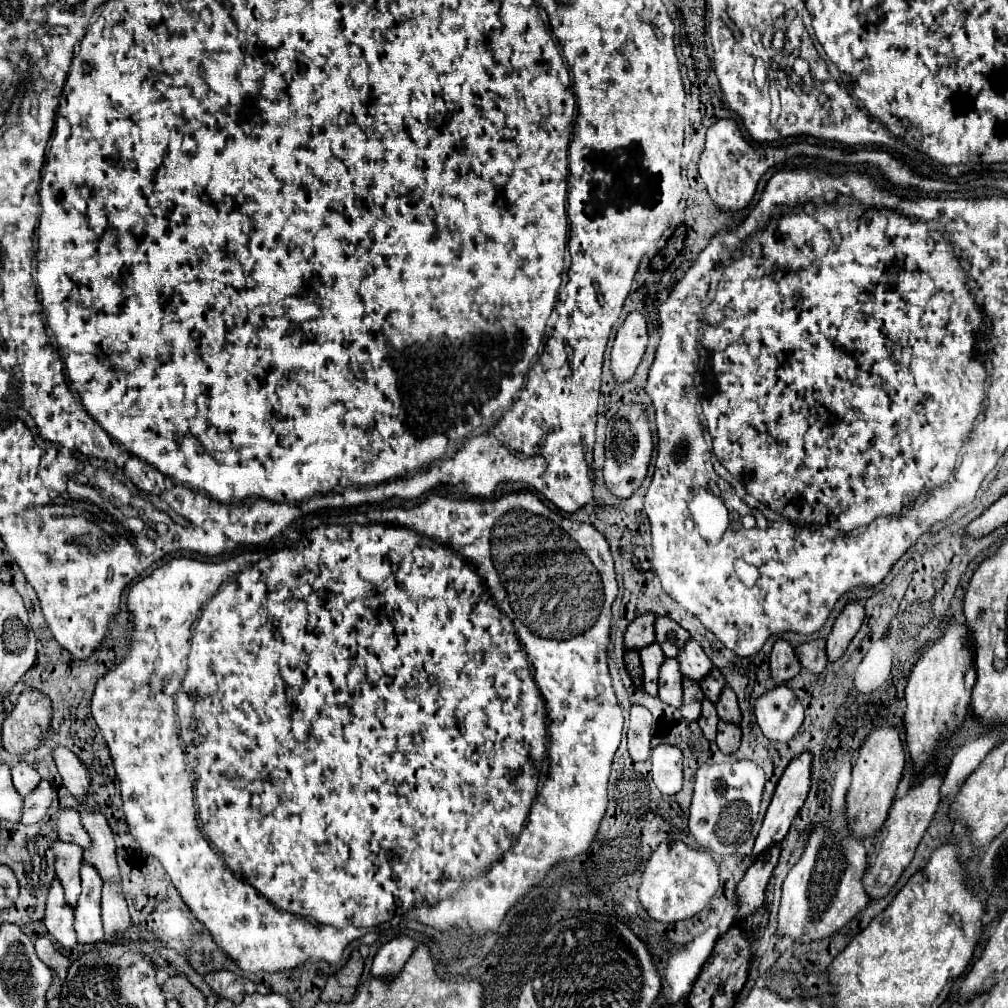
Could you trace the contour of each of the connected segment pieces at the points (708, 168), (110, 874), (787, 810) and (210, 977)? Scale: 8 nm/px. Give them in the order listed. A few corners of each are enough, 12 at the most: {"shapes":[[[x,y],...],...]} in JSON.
{"shapes":[[[733,118],[707,130],[699,174],[721,210],[745,208],[785,148],[749,144]],[[81,812],[93,846],[85,860],[119,882],[113,834],[101,812]],[[809,750],[777,782],[761,832],[759,856],[781,842],[811,788]],[[229,970],[205,974],[219,996],[239,1004],[245,994],[269,988],[253,984]]]}

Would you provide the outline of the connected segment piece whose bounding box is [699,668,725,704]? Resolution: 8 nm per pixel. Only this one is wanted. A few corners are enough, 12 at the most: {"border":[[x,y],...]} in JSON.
{"border":[[715,668],[699,684],[705,698],[715,704],[725,688],[723,674]]}

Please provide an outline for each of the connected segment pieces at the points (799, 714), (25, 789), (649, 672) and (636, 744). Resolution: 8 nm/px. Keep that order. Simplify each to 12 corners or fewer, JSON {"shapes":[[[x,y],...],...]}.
{"shapes":[[[781,684],[757,698],[755,718],[769,740],[789,742],[803,706]],[[25,762],[11,768],[15,790],[27,796],[41,776]],[[657,642],[643,648],[643,688],[657,696],[665,654]],[[631,706],[629,754],[635,762],[651,754],[653,716]]]}

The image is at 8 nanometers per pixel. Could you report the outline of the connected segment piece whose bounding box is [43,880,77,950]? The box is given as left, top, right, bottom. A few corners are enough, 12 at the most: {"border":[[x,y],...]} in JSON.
{"border":[[53,882],[47,896],[45,928],[65,950],[77,946],[73,908],[63,886]]}

